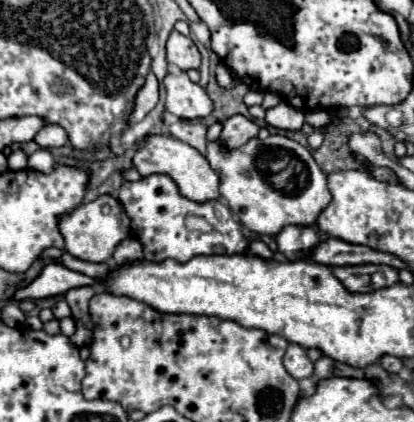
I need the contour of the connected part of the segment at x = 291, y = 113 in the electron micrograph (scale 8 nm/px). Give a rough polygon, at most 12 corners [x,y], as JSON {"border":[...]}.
{"border":[[288,102],[266,110],[266,124],[298,132],[304,112]]}

